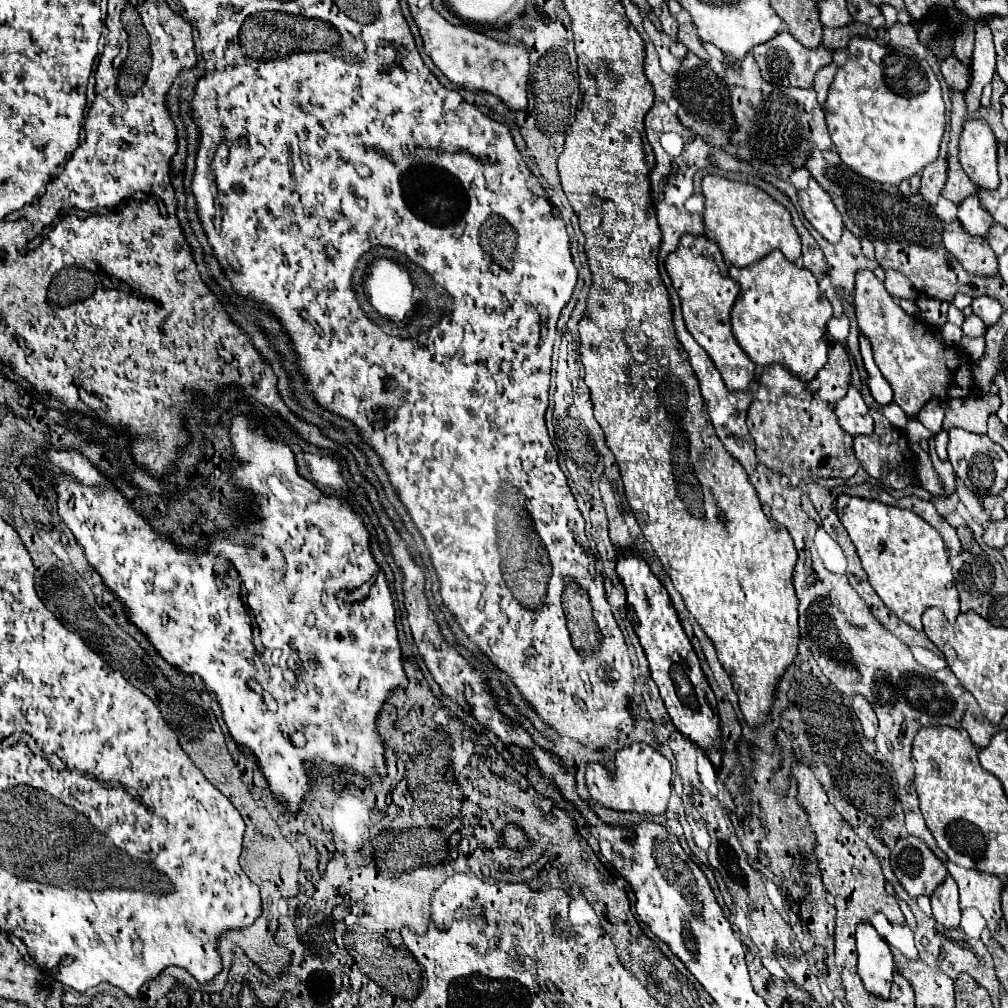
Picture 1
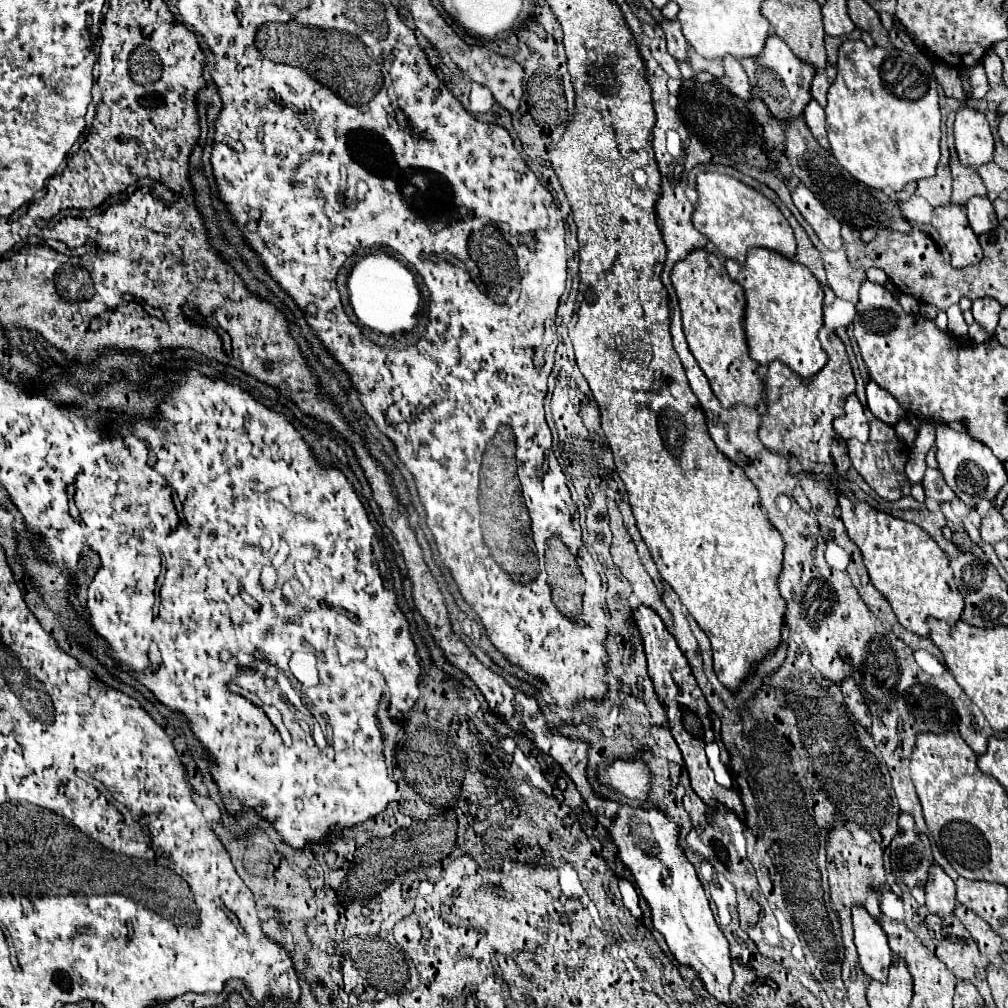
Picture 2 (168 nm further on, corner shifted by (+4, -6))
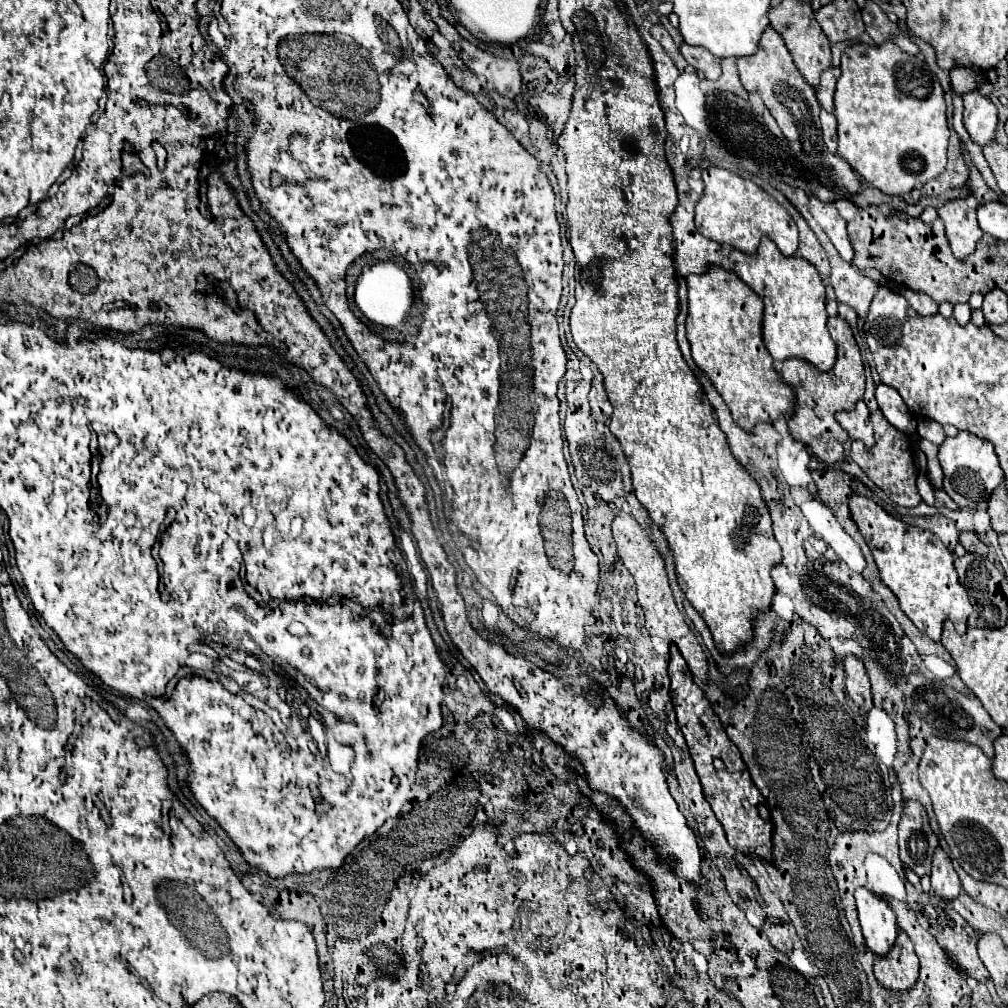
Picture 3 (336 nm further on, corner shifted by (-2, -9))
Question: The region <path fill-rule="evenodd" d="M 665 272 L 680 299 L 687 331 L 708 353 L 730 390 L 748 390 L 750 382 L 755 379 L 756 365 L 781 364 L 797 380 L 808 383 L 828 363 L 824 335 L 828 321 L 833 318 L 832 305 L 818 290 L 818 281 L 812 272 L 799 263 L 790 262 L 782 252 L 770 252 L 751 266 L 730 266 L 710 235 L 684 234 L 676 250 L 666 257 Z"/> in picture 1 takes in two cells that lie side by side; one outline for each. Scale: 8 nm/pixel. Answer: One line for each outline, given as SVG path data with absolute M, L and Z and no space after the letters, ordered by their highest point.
M684 234L680 238L676 250L671 252L665 261L665 272L669 276L680 299L682 315L687 331L698 342L698 345L708 353L716 369L720 372L724 384L730 390L745 391L748 390L750 382L755 379L754 368L756 368L756 365L752 363L752 360L748 359L748 355L742 351L736 338L732 335L730 322L731 309L733 308L734 301L736 301L736 297L738 297L740 286L730 278L729 267L730 265L721 256L718 244L708 234Z
M773 251L751 266L730 266L729 276L740 286L738 297L731 309L732 335L742 351L748 355L748 359L763 367L781 364L797 380L811 382L828 363L824 335L827 333L828 321L833 318L832 305L818 290L818 281L812 272L799 263L790 262L782 252Z

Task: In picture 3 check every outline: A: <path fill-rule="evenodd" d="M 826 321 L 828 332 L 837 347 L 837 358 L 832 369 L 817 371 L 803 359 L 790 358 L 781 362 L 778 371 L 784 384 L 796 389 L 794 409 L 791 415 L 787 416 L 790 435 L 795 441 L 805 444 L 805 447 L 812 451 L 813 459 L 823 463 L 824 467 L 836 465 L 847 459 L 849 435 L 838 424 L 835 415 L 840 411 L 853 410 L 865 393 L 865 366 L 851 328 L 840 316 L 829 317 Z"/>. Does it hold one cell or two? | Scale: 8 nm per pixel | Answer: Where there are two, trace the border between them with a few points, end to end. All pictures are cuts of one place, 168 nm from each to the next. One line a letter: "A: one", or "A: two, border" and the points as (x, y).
A: one

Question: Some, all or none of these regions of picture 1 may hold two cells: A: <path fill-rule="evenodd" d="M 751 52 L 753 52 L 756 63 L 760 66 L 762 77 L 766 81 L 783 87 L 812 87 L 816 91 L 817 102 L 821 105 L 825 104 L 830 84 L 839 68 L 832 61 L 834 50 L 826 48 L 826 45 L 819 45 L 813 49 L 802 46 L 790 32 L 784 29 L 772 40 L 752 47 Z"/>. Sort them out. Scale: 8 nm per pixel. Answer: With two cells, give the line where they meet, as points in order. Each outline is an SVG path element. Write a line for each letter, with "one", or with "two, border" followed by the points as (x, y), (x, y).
A: two, border (832, 63), (824, 65), (814, 75), (812, 86)

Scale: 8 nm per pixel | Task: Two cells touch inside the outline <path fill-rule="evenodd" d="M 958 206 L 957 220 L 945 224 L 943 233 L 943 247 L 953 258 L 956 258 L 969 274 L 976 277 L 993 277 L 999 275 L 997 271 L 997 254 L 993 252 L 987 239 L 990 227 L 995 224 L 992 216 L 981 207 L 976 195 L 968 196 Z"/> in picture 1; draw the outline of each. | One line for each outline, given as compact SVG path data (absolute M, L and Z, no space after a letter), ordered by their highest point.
M976 195L968 196L958 206L957 221L969 236L987 237L990 227L995 224L992 216L981 207Z
M957 220L945 224L943 247L969 274L976 277L999 275L997 254L990 247L987 237L969 236Z

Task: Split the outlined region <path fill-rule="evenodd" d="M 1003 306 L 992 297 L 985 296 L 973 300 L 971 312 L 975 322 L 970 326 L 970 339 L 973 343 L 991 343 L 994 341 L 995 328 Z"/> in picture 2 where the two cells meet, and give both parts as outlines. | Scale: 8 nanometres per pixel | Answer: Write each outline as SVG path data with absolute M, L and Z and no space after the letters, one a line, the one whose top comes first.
M985 296L985 298L973 300L971 312L975 322L984 327L988 335L991 336L987 339L987 343L994 341L992 336L994 336L996 325L998 325L1001 310L1003 310L1003 306L992 297Z
M973 322L970 326L970 339L973 343L987 343L987 339L991 338L984 327L978 322Z

